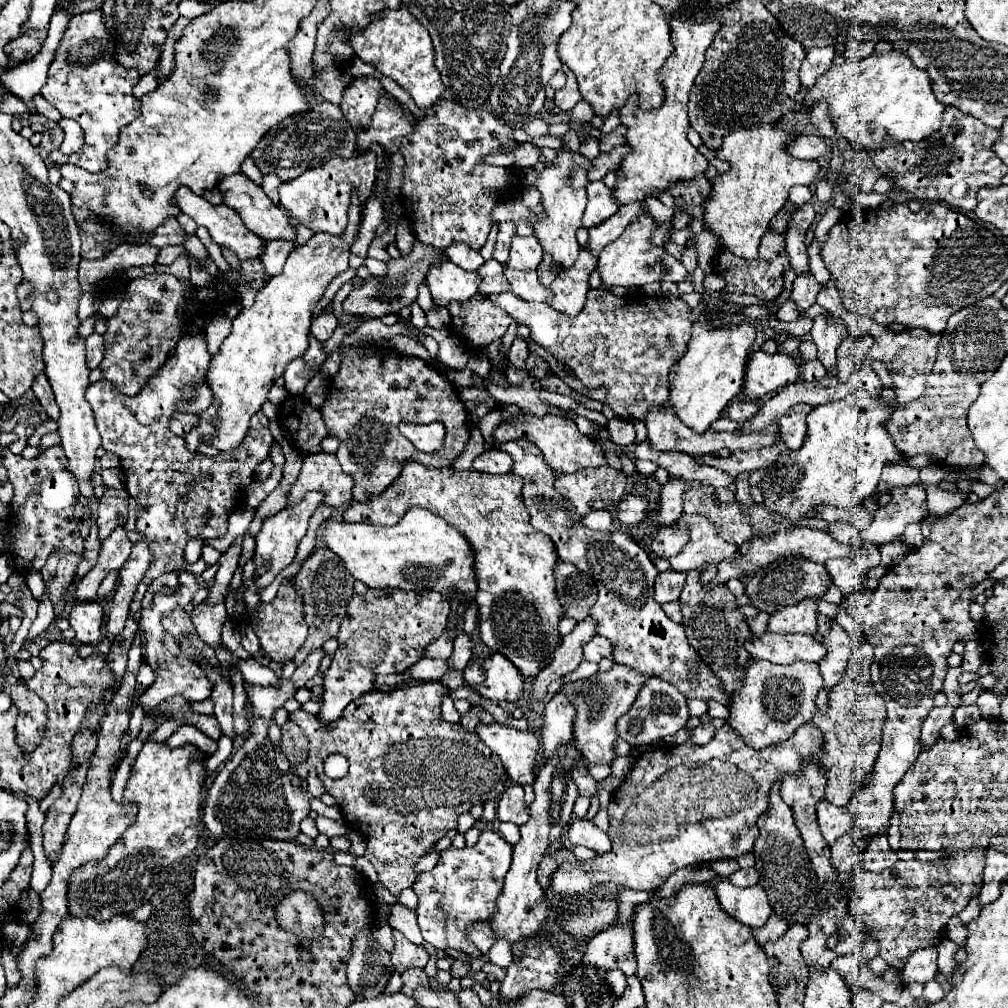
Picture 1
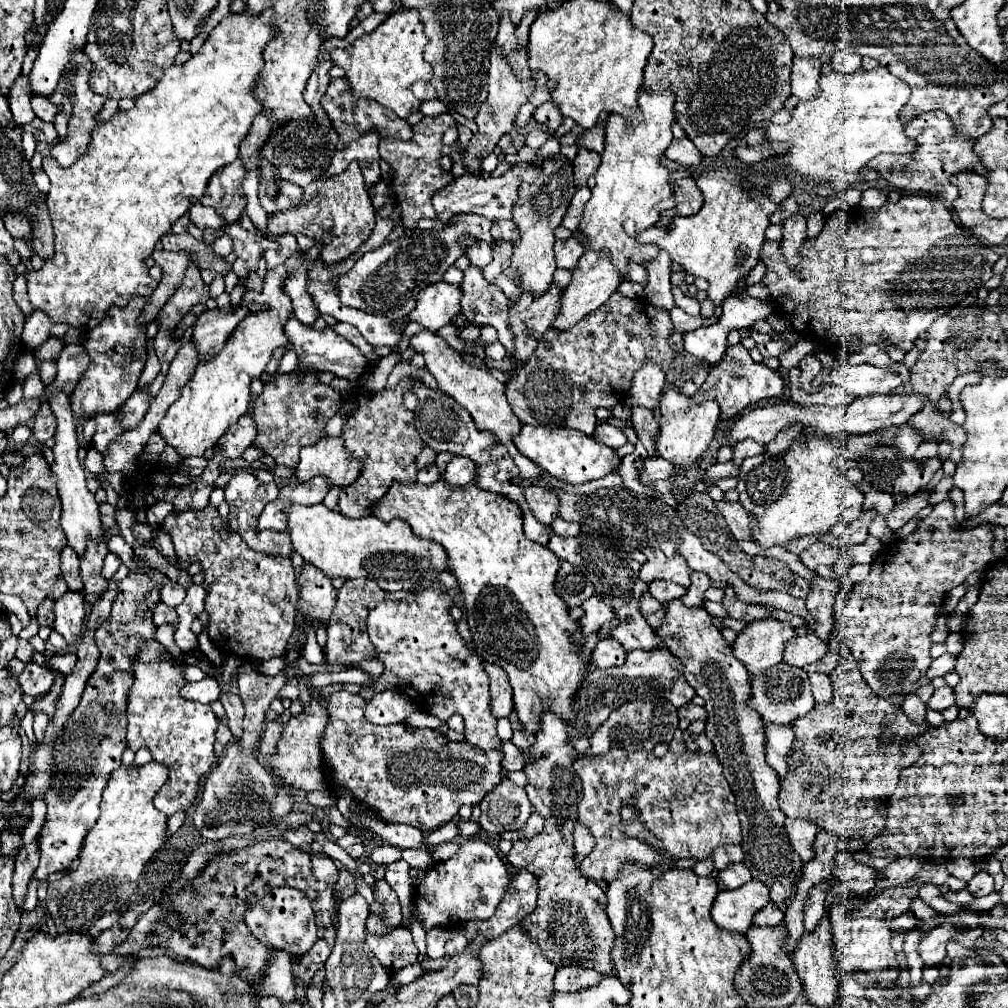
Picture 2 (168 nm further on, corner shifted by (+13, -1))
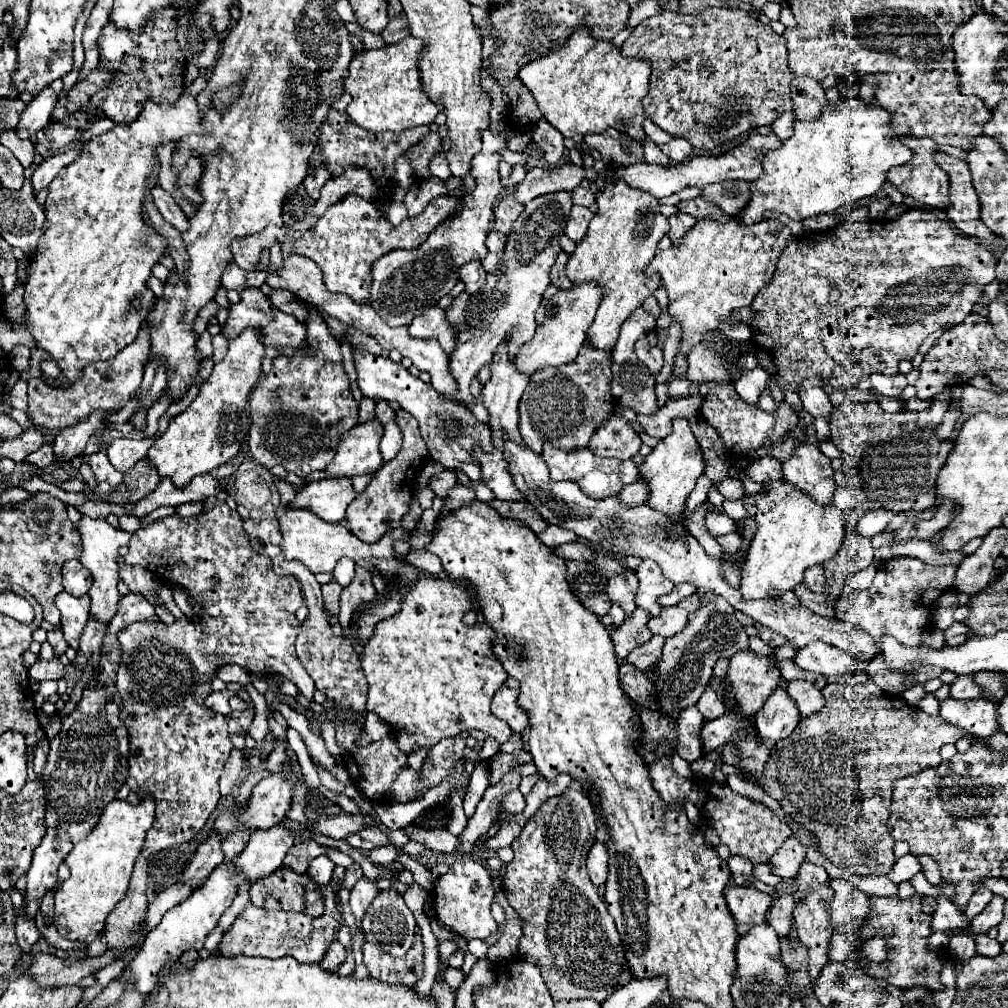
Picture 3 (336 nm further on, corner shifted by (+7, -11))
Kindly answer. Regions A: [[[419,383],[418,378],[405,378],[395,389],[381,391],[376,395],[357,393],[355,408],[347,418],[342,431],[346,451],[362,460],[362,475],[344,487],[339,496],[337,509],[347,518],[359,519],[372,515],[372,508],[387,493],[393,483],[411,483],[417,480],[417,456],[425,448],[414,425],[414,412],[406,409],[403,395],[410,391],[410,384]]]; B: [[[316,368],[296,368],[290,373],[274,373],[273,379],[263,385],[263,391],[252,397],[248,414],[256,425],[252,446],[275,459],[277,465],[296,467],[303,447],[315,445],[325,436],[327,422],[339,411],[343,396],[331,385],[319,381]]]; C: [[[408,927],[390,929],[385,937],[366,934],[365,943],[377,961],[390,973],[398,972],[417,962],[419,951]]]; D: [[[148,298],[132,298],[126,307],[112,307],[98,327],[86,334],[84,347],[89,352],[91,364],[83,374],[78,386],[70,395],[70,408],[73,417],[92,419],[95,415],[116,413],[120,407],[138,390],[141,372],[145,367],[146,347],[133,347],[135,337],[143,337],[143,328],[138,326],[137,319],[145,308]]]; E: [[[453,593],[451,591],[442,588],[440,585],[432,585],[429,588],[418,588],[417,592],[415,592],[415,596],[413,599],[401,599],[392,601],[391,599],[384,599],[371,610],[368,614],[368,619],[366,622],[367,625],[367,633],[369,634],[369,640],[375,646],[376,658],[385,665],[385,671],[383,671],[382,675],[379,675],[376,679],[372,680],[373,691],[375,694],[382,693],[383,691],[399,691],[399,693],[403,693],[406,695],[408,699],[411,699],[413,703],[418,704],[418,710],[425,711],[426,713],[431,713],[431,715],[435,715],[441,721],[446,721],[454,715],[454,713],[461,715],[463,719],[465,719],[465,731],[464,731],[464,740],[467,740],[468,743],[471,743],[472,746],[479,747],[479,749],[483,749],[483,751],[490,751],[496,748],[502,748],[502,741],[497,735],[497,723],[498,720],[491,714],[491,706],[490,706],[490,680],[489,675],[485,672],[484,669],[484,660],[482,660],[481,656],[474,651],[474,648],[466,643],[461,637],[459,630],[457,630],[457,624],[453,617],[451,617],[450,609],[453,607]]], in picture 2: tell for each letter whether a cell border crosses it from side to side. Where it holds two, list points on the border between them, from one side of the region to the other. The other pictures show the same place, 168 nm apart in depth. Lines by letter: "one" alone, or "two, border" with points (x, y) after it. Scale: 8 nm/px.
A: one
B: one
C: one
D: one
E: one

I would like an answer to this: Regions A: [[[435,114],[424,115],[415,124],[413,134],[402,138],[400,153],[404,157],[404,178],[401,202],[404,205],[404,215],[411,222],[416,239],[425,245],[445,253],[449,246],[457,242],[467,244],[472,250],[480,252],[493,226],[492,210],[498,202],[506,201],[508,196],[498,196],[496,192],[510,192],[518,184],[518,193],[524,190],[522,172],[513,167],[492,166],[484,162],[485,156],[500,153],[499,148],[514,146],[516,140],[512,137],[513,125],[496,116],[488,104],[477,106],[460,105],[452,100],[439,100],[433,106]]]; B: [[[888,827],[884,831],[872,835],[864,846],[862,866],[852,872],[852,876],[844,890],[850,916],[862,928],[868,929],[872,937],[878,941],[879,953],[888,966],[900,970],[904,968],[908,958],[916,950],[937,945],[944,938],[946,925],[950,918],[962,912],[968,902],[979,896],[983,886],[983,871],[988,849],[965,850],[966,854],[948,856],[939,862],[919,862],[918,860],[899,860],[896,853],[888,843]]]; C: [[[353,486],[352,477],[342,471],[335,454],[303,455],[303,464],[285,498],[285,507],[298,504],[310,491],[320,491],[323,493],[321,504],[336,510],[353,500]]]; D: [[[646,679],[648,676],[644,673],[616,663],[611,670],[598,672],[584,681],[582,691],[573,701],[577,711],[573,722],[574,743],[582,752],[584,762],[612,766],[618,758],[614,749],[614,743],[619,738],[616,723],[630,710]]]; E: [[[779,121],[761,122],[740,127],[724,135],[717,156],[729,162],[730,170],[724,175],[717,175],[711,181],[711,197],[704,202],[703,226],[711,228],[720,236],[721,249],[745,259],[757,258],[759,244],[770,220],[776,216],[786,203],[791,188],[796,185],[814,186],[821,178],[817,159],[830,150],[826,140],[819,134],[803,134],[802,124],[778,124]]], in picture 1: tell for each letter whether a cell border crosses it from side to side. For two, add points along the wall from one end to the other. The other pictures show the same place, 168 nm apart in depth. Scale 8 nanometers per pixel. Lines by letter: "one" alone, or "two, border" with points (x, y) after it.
A: one
B: two, border (898, 860), (878, 872), (870, 871), (861, 866)
C: one
D: one
E: two, border (802, 133), (787, 146), (787, 151), (797, 158), (816, 160)

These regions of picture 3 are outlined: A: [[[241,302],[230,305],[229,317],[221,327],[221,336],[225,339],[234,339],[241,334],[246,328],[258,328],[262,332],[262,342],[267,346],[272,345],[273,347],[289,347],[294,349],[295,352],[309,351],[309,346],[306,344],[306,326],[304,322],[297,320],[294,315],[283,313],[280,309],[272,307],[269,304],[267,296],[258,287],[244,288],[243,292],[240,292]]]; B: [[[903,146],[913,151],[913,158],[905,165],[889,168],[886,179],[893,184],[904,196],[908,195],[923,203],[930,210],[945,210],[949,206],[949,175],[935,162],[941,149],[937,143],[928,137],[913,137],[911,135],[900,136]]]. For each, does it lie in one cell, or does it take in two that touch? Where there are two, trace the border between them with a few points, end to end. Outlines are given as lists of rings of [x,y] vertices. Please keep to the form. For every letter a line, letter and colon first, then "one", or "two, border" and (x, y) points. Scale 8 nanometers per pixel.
A: one
B: one

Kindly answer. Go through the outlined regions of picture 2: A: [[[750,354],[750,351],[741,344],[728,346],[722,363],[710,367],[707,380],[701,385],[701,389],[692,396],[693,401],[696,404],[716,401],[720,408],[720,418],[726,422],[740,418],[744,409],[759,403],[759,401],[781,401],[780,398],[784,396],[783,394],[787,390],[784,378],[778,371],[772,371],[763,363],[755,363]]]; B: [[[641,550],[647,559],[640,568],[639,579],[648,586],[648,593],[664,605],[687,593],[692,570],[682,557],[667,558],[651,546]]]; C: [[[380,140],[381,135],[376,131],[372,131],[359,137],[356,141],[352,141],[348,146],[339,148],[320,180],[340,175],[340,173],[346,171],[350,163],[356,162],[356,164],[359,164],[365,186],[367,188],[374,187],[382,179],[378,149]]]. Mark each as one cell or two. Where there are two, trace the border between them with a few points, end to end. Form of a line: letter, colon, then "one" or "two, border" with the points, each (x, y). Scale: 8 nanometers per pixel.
A: one
B: two, border (648, 586), (655, 579), (663, 579), (675, 582), (686, 588)
C: one

